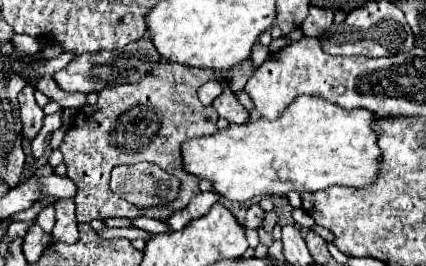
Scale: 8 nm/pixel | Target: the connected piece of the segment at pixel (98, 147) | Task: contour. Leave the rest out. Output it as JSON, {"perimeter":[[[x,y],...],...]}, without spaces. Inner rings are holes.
{"perimeter":[[[161,61],[149,69],[141,81],[103,89],[95,105],[81,107],[77,111],[59,149],[63,153],[63,163],[67,165],[65,175],[77,185],[77,195],[73,201],[77,207],[75,215],[79,223],[89,223],[93,219],[105,217],[165,219],[189,203],[189,199],[199,191],[199,179],[183,171],[181,143],[191,137],[213,135],[217,131],[217,111],[213,107],[201,105],[197,99],[197,89],[203,83],[215,79],[217,71],[213,69],[187,69],[185,65]],[[141,161],[155,163],[181,179],[181,193],[177,201],[165,207],[151,207],[141,213],[141,209],[111,193],[111,169],[115,165],[131,165]]]}

